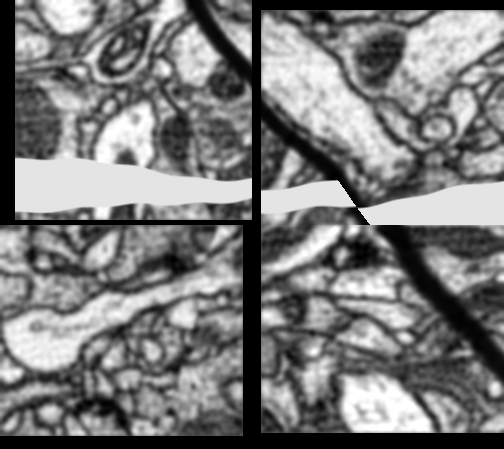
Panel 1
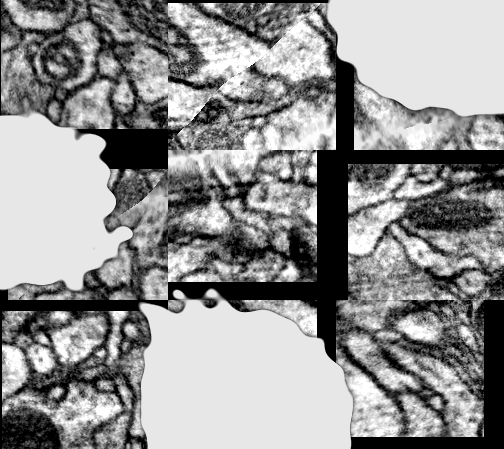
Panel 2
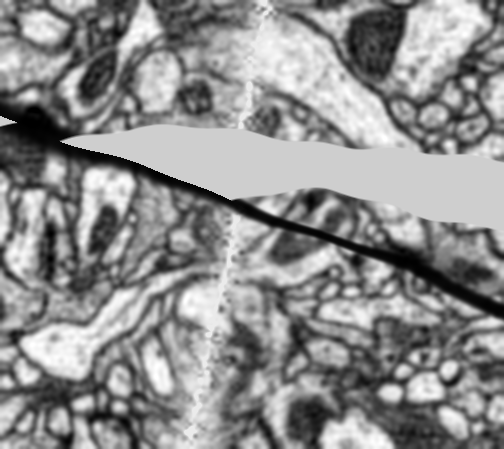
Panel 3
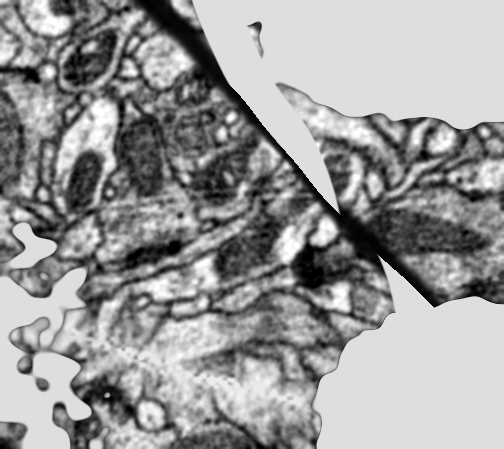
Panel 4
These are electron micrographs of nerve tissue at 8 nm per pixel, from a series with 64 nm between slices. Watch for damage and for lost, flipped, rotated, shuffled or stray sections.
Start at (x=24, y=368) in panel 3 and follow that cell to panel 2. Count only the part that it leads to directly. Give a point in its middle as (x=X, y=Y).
(x=42, y=360)

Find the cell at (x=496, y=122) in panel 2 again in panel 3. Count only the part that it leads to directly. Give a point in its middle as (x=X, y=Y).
(x=435, y=116)

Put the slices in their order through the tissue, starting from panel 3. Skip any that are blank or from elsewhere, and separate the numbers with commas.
3, 1, 4, 2

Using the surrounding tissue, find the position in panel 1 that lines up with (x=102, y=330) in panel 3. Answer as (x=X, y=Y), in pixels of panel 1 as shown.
(x=91, y=323)

